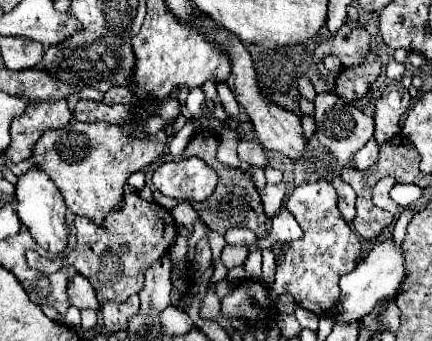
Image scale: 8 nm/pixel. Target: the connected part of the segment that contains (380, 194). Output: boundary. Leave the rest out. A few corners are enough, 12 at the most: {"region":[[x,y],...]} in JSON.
{"region":[[391,177],[377,181],[373,203],[379,209],[397,213],[399,207],[389,197]]}

